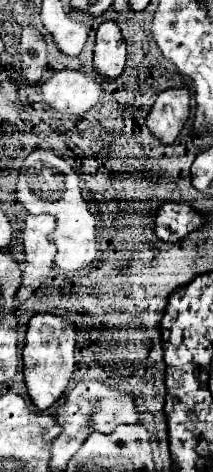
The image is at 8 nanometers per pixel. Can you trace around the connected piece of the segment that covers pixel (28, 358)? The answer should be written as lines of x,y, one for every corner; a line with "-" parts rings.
33,314
27,322
27,336
23,346
23,374
27,392
31,396
31,402
39,410
51,408
65,392
73,368
75,368
75,348
77,348
77,328
75,324
67,322
59,314

